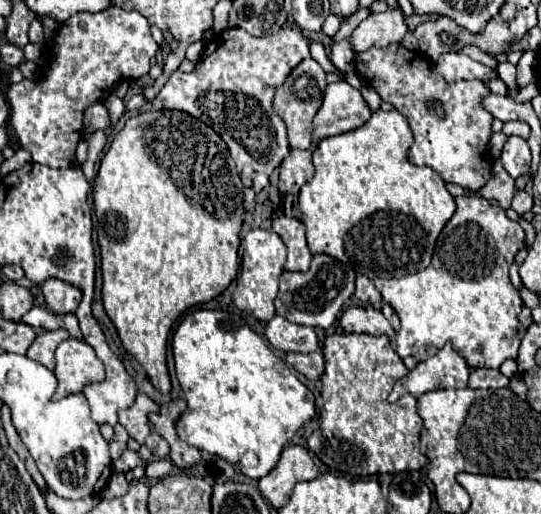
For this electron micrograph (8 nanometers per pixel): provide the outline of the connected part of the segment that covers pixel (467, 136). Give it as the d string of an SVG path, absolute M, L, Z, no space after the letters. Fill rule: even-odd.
M391 44L387 48L373 46L367 52L355 52L355 66L363 82L409 120L415 134L415 142L409 148L409 162L433 168L445 182L479 190L489 180L487 144L493 116L483 108L483 98L491 90L481 80L447 84L439 80L435 66L425 56L417 54L417 62L411 62L413 58L415 54L403 44Z

